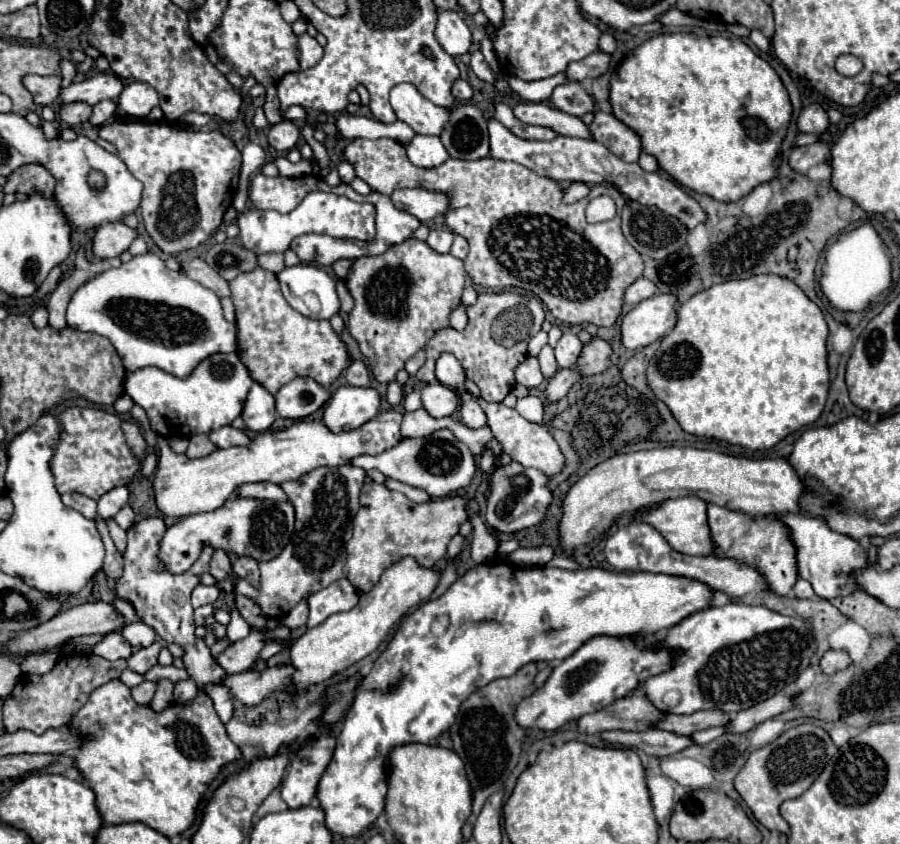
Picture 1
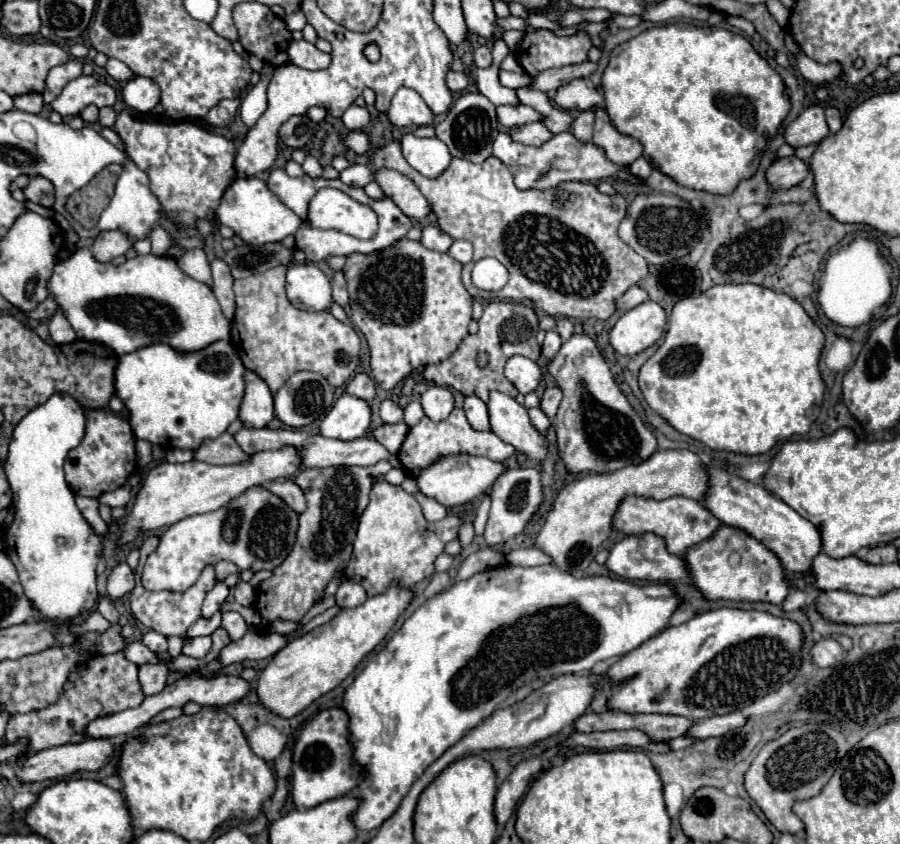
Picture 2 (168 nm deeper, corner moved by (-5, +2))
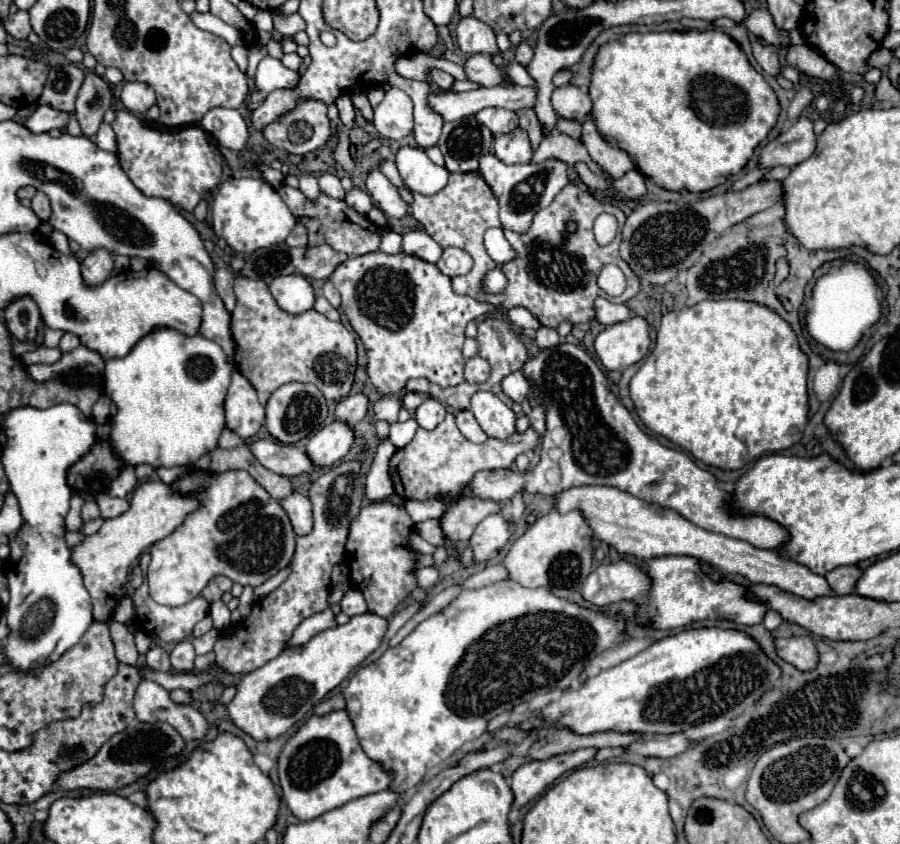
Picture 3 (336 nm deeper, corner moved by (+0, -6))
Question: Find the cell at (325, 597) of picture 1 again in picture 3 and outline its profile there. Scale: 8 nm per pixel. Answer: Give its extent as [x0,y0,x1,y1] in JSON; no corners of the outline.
[341,588,367,616]

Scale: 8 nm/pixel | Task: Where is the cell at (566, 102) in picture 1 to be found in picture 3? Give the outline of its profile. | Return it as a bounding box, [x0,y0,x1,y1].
[551,84,591,122]

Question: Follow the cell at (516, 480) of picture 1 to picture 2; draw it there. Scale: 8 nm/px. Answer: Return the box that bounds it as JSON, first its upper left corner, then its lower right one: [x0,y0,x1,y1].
[484,468,542,546]

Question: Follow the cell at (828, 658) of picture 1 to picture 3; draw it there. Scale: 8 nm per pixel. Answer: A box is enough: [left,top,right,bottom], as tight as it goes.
[775,636,819,670]

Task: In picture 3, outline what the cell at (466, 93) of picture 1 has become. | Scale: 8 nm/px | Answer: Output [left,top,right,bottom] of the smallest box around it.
[429,68,453,88]

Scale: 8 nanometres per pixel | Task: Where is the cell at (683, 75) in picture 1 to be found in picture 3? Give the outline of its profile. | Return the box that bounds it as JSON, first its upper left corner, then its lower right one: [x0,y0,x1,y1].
[589,28,779,192]

